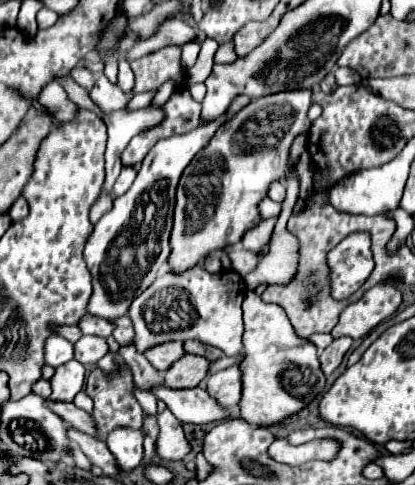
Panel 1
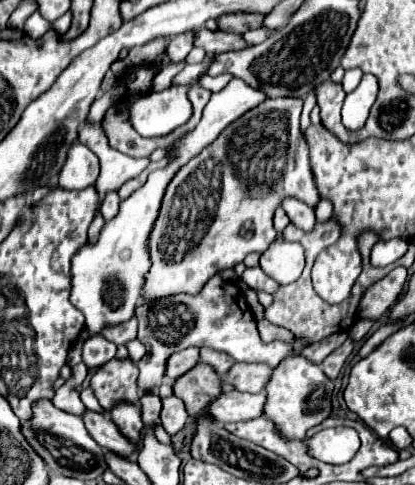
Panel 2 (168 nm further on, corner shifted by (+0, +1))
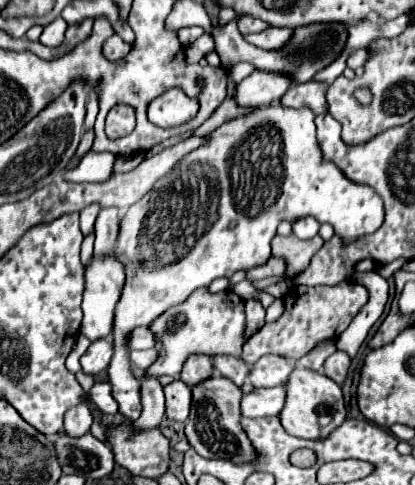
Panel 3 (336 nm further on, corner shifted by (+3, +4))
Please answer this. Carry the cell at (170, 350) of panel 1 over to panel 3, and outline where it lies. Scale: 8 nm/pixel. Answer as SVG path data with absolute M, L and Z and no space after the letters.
M192 356L188 358L188 362L184 364L184 370L180 372L182 382L186 382L188 386L196 386L208 378L212 378L214 368L212 368L212 358L210 356Z

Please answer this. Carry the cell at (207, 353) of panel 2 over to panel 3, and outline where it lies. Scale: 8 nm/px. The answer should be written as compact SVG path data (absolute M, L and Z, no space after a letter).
M214 356L212 362L216 366L216 374L232 380L238 386L242 386L246 382L250 366L244 360L236 358L236 356Z

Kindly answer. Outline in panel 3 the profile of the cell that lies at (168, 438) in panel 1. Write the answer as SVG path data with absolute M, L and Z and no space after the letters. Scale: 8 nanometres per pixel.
M174 380L164 386L166 394L166 416L176 422L184 422L190 414L192 404L192 390L182 380Z

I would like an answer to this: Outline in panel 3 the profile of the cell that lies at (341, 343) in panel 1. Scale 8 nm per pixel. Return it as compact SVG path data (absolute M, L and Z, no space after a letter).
M334 352L326 362L324 362L324 374L332 378L336 384L344 384L346 374L350 368L350 358L346 352Z

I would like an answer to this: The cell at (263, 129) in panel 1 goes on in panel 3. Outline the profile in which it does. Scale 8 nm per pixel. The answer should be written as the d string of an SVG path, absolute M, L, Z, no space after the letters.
M278 102L252 114L224 122L210 134L210 142L186 154L172 172L156 182L156 186L128 208L120 220L116 258L124 264L126 282L114 316L114 356L107 369L112 394L120 404L120 412L130 420L140 416L140 380L132 374L128 338L134 328L150 326L160 314L182 304L194 290L210 286L216 278L230 278L238 270L262 266L270 258L270 242L282 220L296 222L314 216L320 224L330 224L334 232L352 242L360 236L376 232L384 222L382 198L366 184L352 182L332 162L324 160L316 140L314 112L310 108L284 108Z

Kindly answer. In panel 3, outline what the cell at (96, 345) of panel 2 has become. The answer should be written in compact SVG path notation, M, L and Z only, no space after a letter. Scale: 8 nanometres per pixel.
M96 340L90 344L86 354L80 358L82 370L86 374L98 374L108 368L110 358L112 358L112 344L106 340Z

